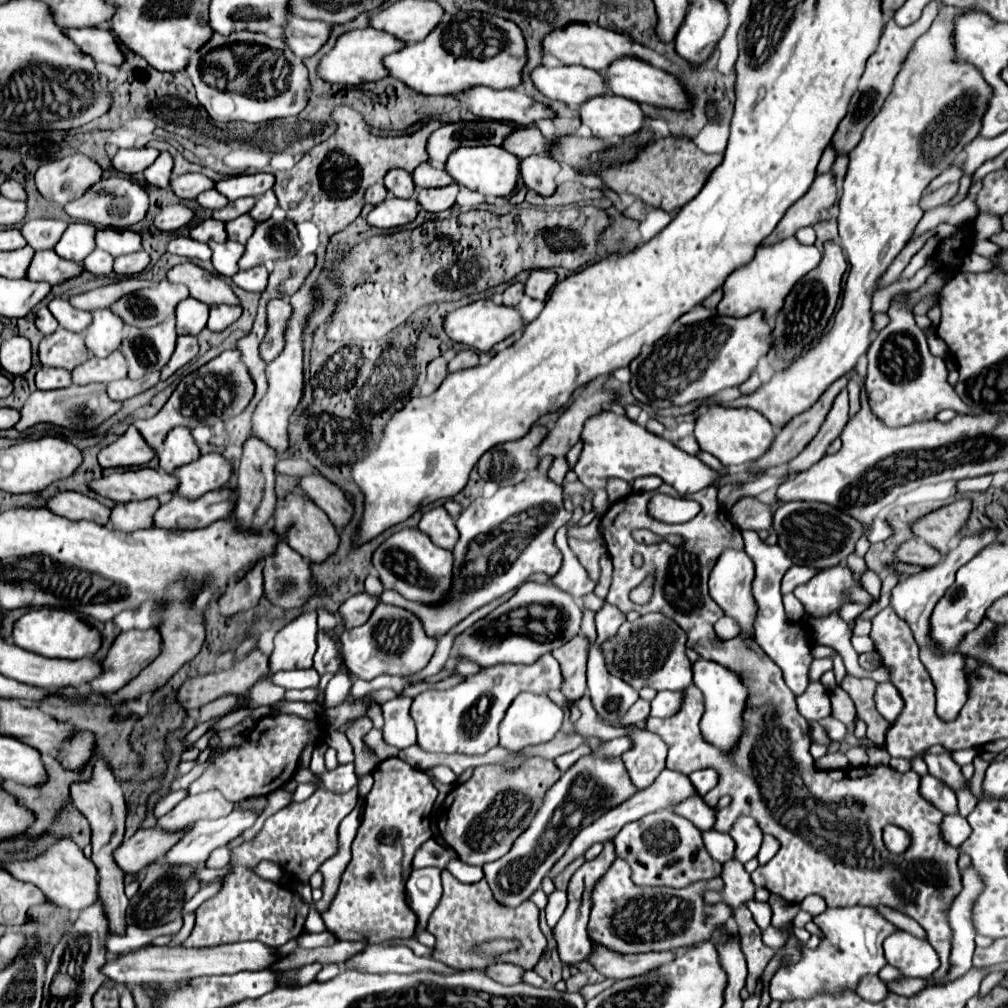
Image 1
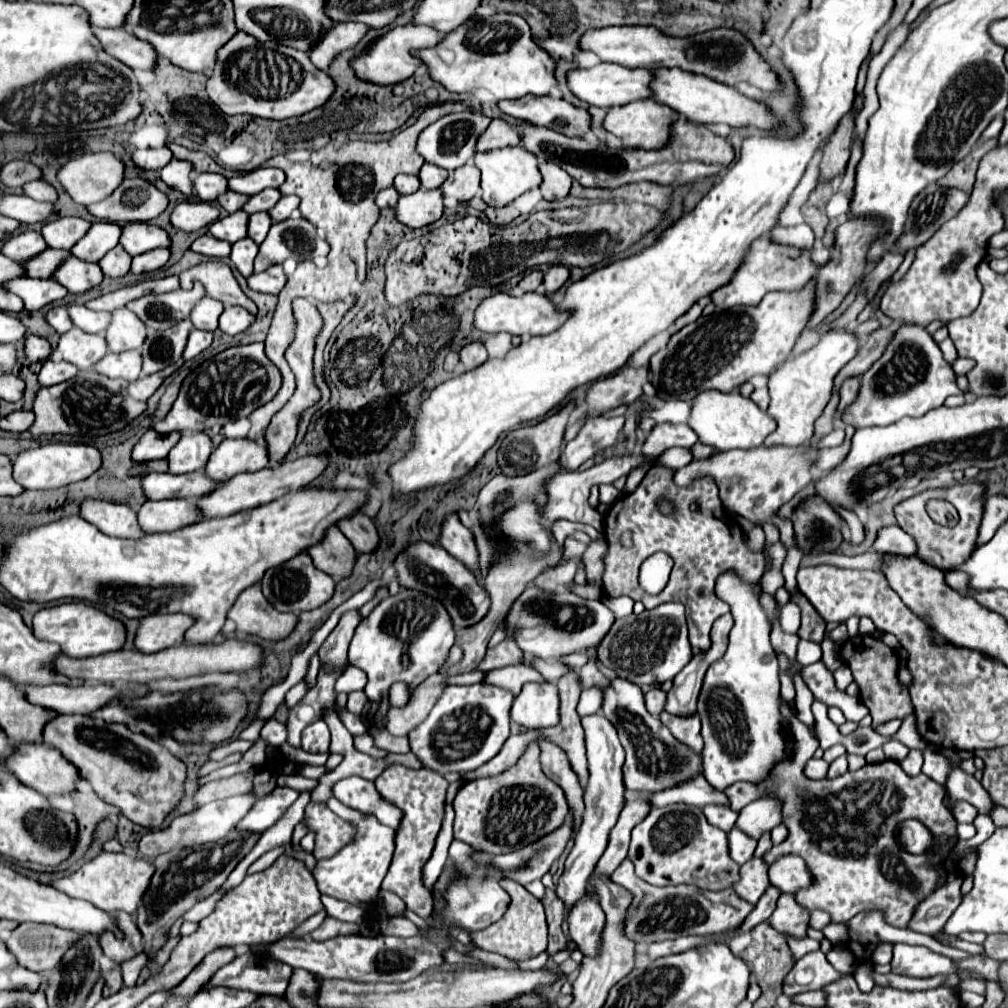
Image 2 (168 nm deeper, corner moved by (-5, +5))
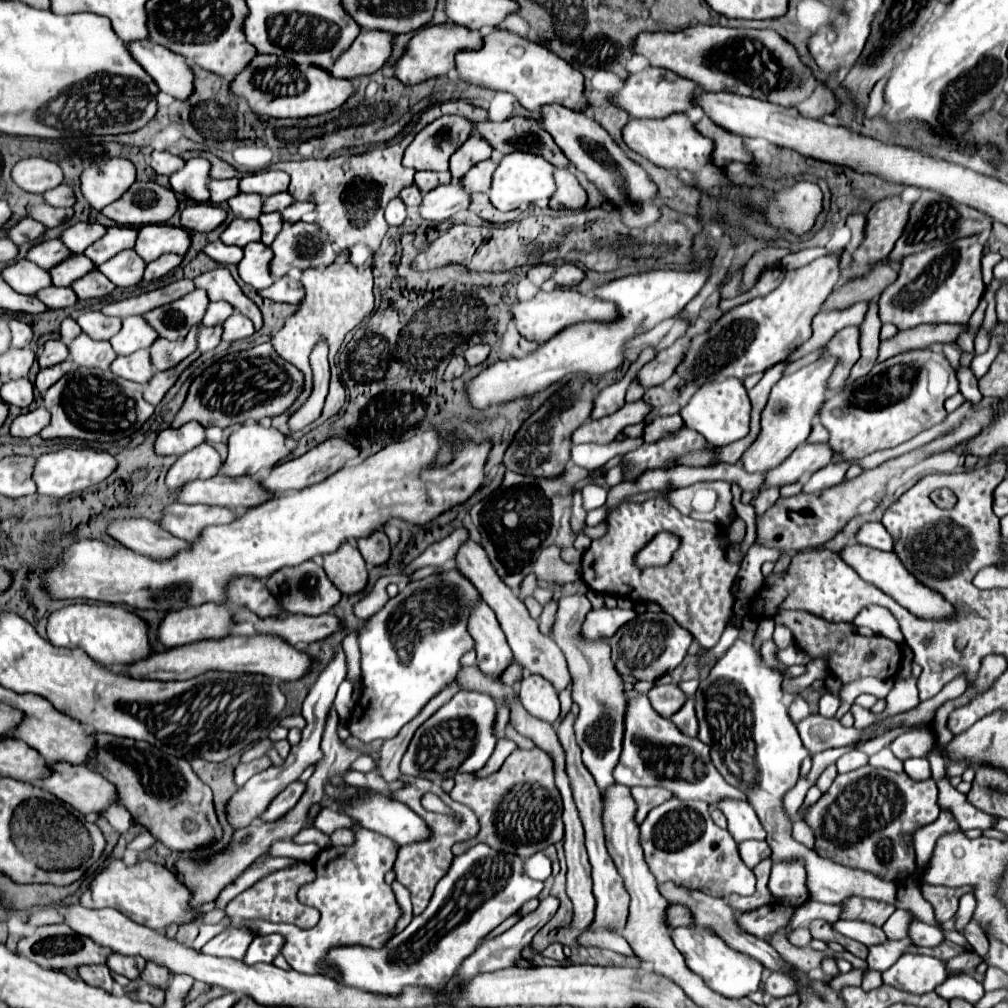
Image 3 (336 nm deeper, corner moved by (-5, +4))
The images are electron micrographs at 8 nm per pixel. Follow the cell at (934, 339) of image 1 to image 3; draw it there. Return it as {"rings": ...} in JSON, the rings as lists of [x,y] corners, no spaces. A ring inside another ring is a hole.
{"rings":[[[964,364],[958,366],[956,370],[956,376],[958,376],[958,382],[960,382],[960,392],[966,400],[970,400],[972,404],[978,404],[982,400],[982,394],[978,390],[978,380],[976,376],[972,374],[970,368],[966,368]]]}

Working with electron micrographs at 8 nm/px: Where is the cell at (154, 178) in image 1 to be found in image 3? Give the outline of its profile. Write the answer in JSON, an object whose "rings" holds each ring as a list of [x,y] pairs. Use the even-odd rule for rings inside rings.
{"rings":[[[192,158],[170,176],[170,186],[174,192],[186,194],[194,202],[208,202],[208,170],[210,162],[206,158]]]}

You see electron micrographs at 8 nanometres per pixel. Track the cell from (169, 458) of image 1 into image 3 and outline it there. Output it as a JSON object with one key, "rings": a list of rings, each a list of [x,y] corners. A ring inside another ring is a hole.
{"rings":[[[202,442],[198,448],[192,448],[184,456],[178,456],[178,460],[168,470],[166,486],[170,492],[174,492],[194,478],[212,478],[218,474],[220,466],[220,454],[210,444]]]}

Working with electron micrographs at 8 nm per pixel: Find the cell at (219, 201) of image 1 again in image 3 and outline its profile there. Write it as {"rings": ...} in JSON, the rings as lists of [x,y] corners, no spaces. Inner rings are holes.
{"rings":[[[236,194],[228,200],[230,210],[236,218],[258,218],[262,214],[262,196],[258,194]]]}

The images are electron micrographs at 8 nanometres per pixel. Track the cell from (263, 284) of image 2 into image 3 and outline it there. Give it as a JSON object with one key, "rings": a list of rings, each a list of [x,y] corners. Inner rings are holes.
{"rings":[[[282,276],[278,278],[270,288],[266,290],[258,290],[258,294],[262,298],[268,298],[272,302],[288,302],[288,304],[298,304],[304,296],[304,288],[298,280],[290,278],[290,276]]]}

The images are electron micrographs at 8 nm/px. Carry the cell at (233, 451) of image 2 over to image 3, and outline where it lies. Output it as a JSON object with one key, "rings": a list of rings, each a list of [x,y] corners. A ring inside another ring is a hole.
{"rings":[[[244,424],[240,430],[232,432],[228,438],[228,456],[222,464],[222,474],[236,476],[256,476],[260,470],[274,468],[280,460],[284,460],[288,448],[284,444],[284,434],[274,428],[262,428],[260,424]]]}

